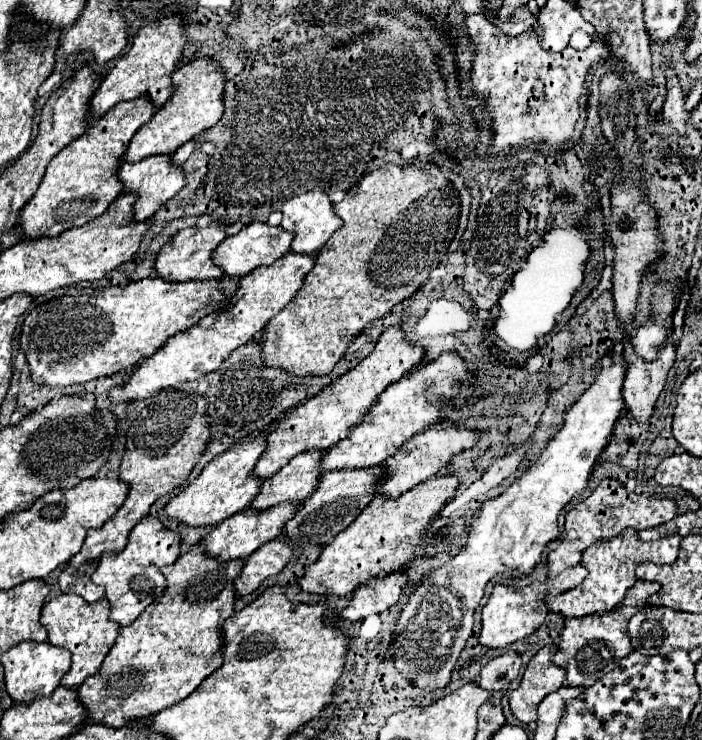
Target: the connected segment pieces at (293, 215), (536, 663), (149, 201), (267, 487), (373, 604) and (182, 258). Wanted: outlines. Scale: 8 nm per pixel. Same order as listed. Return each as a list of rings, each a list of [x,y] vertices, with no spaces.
[[[321,190],[305,192],[301,196],[287,200],[281,212],[283,212],[281,228],[289,230],[295,236],[291,242],[291,252],[295,254],[315,254],[325,244],[325,240],[329,240],[329,236],[341,226],[341,220],[339,216],[335,216],[333,206],[327,198],[327,192],[321,192]]]
[[[545,646],[531,658],[519,688],[509,696],[513,716],[525,724],[537,720],[539,702],[565,682],[565,670],[551,662],[553,648],[555,646]]]
[[[151,156],[141,162],[123,162],[119,168],[119,180],[123,182],[123,194],[135,194],[137,200],[133,204],[133,220],[145,222],[149,220],[169,198],[173,198],[185,184],[183,172],[179,166],[171,164],[171,156]]]
[[[305,452],[291,458],[277,474],[263,480],[261,492],[253,498],[251,508],[255,512],[265,512],[277,504],[303,502],[321,476],[321,468],[317,468],[319,458],[321,452]]]
[[[393,572],[379,580],[369,580],[353,590],[349,604],[341,610],[339,616],[349,622],[359,622],[369,614],[381,614],[399,600],[401,588],[405,584],[407,576],[401,572]]]
[[[211,222],[205,228],[183,228],[179,230],[169,244],[165,244],[155,258],[155,272],[165,282],[187,282],[187,280],[213,280],[221,278],[221,270],[211,262],[213,248],[227,236],[225,224]]]

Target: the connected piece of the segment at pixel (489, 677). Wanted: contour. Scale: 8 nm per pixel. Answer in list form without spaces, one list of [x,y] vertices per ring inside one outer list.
[[[509,650],[501,656],[495,656],[487,662],[487,666],[483,666],[479,686],[485,690],[491,690],[491,692],[503,690],[509,682],[513,682],[517,678],[519,668],[521,668],[519,652]]]

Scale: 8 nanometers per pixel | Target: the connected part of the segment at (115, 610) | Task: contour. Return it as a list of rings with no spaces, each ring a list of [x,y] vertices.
[[[145,516],[129,534],[127,546],[119,554],[105,554],[99,560],[91,580],[105,588],[111,614],[119,626],[129,626],[157,596],[165,590],[161,566],[169,566],[179,558],[179,536],[165,530],[153,516]]]

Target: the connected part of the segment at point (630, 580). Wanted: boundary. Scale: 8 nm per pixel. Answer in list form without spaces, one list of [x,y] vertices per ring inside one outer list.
[[[625,528],[621,534],[617,534],[615,538],[609,538],[609,540],[597,540],[595,544],[591,544],[587,548],[587,552],[583,554],[583,560],[581,560],[583,566],[589,570],[587,578],[579,586],[571,588],[569,592],[549,594],[547,606],[551,612],[563,614],[565,618],[587,616],[587,614],[595,614],[601,610],[611,610],[623,600],[625,590],[635,584],[635,566],[637,564],[641,564],[641,562],[653,562],[653,564],[675,562],[679,544],[681,544],[679,534],[643,542],[635,528]]]

